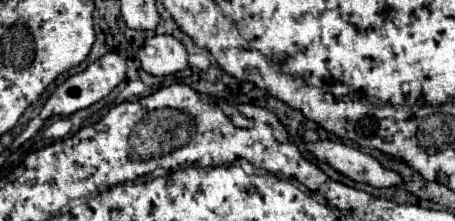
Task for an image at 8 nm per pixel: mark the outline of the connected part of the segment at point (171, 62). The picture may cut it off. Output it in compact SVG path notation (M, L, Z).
M155 35L145 39L143 47L137 51L141 69L151 75L173 75L187 67L187 51L181 41L171 35Z

